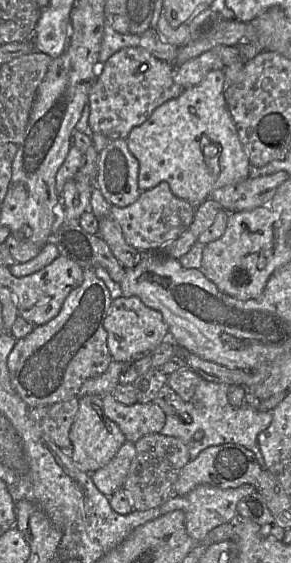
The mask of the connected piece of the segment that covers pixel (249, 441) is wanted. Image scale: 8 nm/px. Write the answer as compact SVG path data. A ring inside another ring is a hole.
M202 379L192 399L186 402L190 422L184 423L179 416L166 415L165 424L160 434L181 440L187 446L190 460L195 459L202 450L210 446L235 443L249 449L260 466L266 468L257 438L258 434L270 425L273 417L272 411L258 409L256 402L245 402L239 407L231 405L228 401L229 387L224 383L214 383ZM195 402L201 402L203 407L201 409L194 407Z

